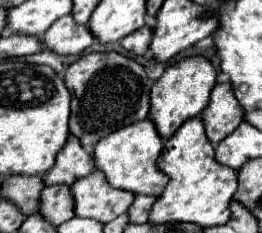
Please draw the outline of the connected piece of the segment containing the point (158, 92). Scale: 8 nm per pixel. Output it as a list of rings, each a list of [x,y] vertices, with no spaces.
[[[189,56],[169,66],[163,72],[163,76],[153,84],[151,96],[149,96],[151,98],[149,118],[153,120],[163,140],[169,140],[185,120],[195,118],[205,110],[209,102],[209,94],[215,86],[215,74],[217,70],[211,66],[211,62],[205,56]]]

